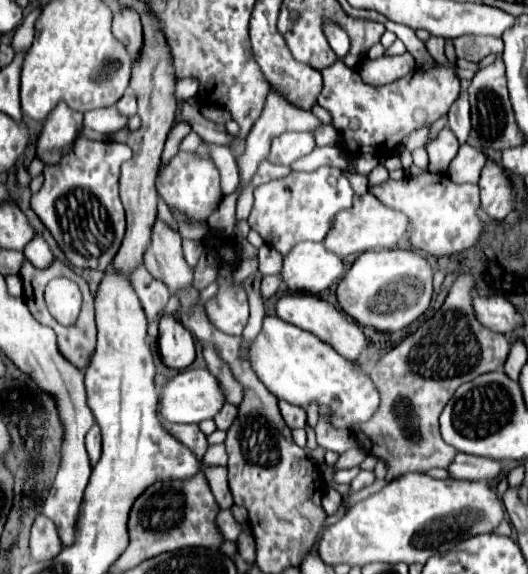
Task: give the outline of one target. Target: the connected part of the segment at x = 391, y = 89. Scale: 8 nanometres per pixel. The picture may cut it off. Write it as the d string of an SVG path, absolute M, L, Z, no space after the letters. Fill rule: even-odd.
M326 20L324 34L332 50L336 52L338 60L322 72L324 90L320 92L318 104L332 114L332 120L334 120L332 126L340 132L342 140L346 142L346 150L354 156L360 156L360 154L378 156L378 148L380 148L380 154L396 150L410 132L430 126L438 118L446 116L450 104L460 94L458 76L454 74L452 68L446 68L442 64L436 64L430 70L414 68L402 80L396 80L386 86L378 86L378 88L368 86L362 82L358 70L348 68L342 62L342 58L350 50L350 38L346 30L334 20Z

